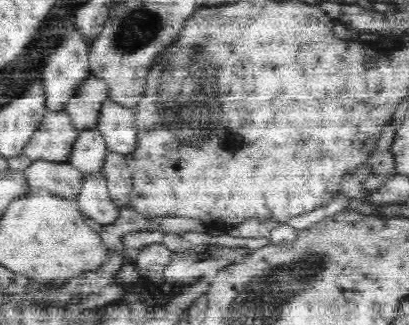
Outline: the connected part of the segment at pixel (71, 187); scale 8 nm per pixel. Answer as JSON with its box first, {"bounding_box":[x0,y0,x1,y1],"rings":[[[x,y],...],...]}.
{"bounding_box":[23,161,85,200],"rings":[[[35,161],[23,174],[34,191],[46,191],[67,200],[77,199],[85,181],[85,174],[68,161]]]}

